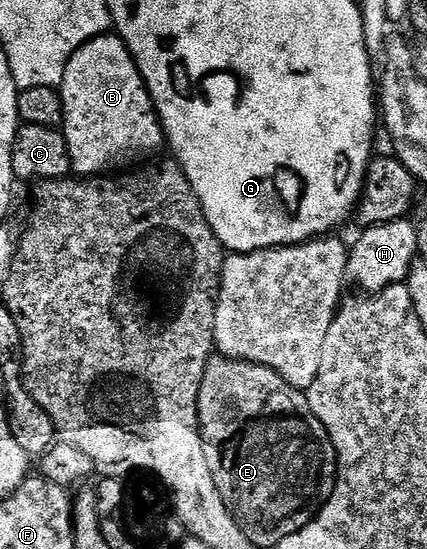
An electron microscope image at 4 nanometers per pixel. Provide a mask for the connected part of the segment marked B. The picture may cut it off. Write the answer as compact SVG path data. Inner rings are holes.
M99 35L79 47L68 59L66 73L58 90L64 106L62 130L66 137L66 145L70 149L72 171L77 176L103 176L113 169L123 168L120 167L123 163L132 163L143 155L152 155L160 146L165 146L164 126L160 124L160 114L156 112L156 106L144 78L140 76L138 65L132 60L128 46L121 41L119 35Z

